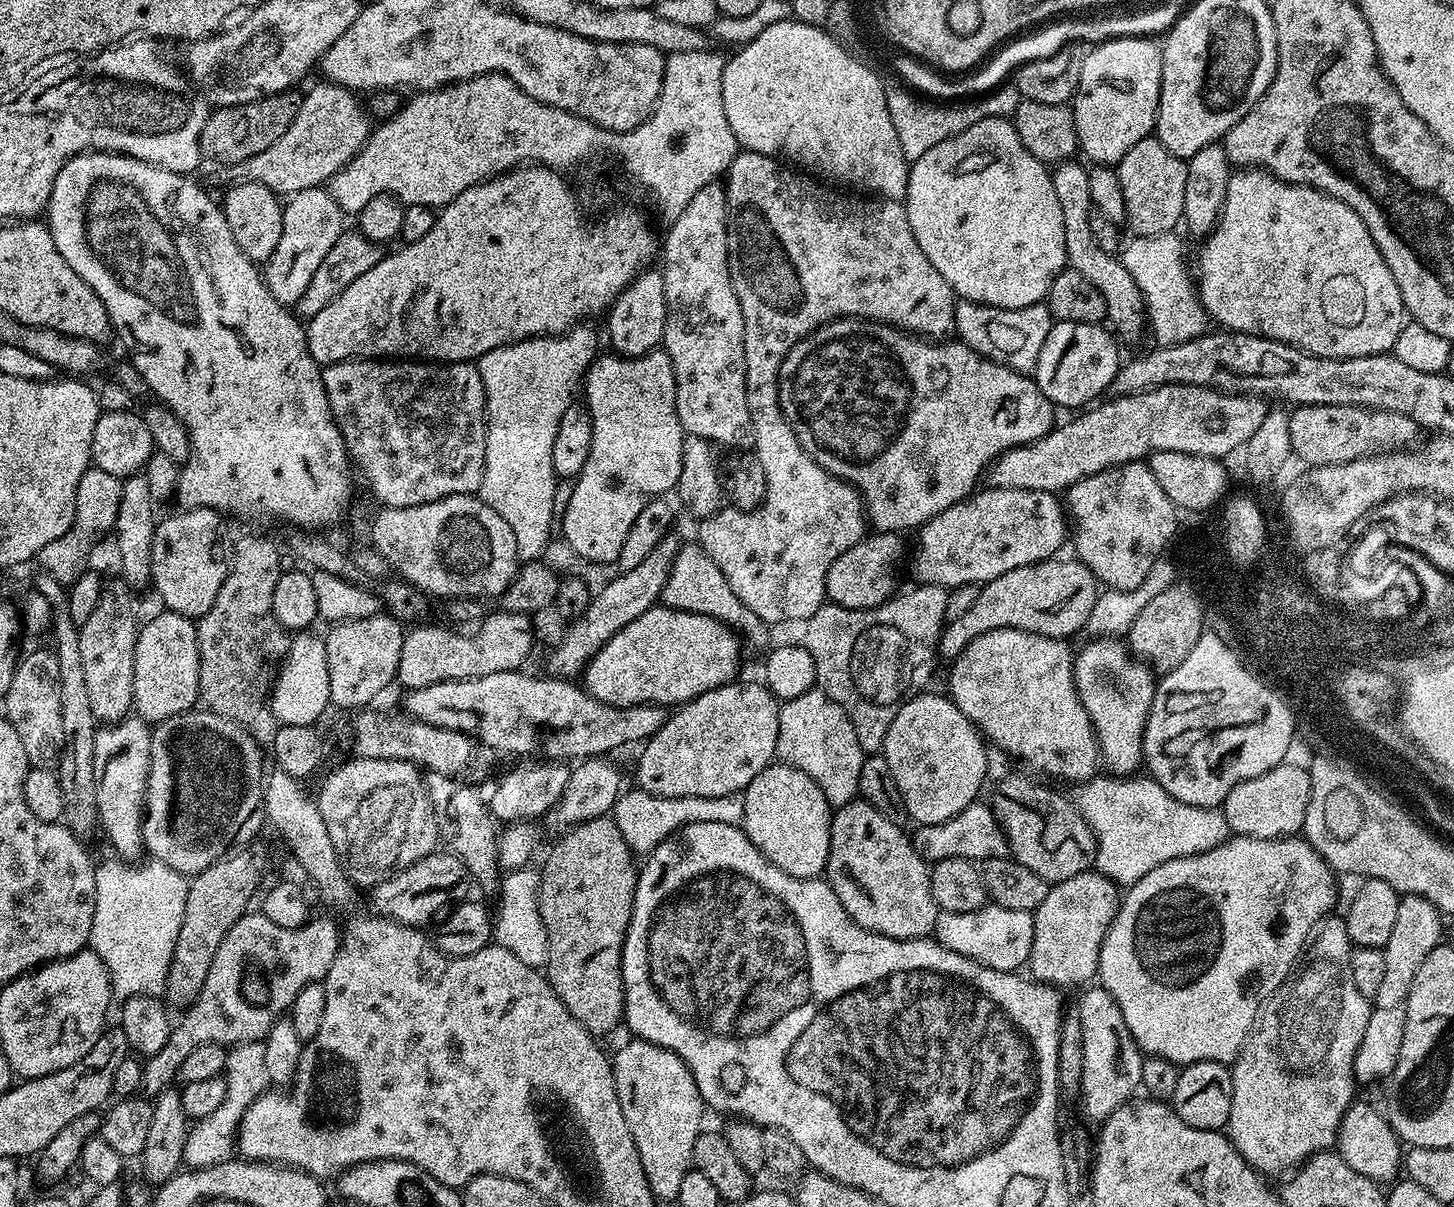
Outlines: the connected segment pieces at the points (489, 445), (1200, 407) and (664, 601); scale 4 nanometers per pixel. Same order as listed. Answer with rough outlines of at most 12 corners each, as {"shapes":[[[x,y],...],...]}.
{"shapes":[[[596,328],[531,336],[478,367],[488,403],[478,493],[539,561],[557,515],[562,414]],[[1193,384],[1113,395],[987,469],[1060,494],[1153,452],[1223,458],[1270,411]],[[699,542],[681,543],[662,586],[665,608],[706,614],[747,647],[765,624]]]}

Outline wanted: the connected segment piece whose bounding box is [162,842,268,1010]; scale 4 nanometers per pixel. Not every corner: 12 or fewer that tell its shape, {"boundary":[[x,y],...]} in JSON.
{"boundary":[[260,842],[188,880],[162,993],[187,1009],[268,868]]}

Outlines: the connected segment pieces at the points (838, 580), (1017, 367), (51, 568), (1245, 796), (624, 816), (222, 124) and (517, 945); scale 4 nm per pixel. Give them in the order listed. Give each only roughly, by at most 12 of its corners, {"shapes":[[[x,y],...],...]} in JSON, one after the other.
{"shapes":[[[865,535],[834,558],[827,599],[877,608],[892,599],[903,535]],[[960,300],[955,335],[988,360],[1035,373],[1047,303]],[[90,466],[37,563],[65,588],[115,529],[123,479]],[[1285,762],[1238,782],[1222,811],[1235,835],[1303,829],[1307,767]],[[621,791],[611,810],[636,854],[694,822],[744,823],[744,797]],[[296,90],[216,108],[200,135],[205,161],[262,154],[300,109]],[[512,870],[494,908],[494,940],[526,966],[548,962],[540,874]]]}

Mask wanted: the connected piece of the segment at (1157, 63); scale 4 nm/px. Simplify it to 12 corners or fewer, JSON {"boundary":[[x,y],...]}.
{"boundary":[[1097,43],[1070,101],[1089,161],[1153,135],[1162,48]]}

